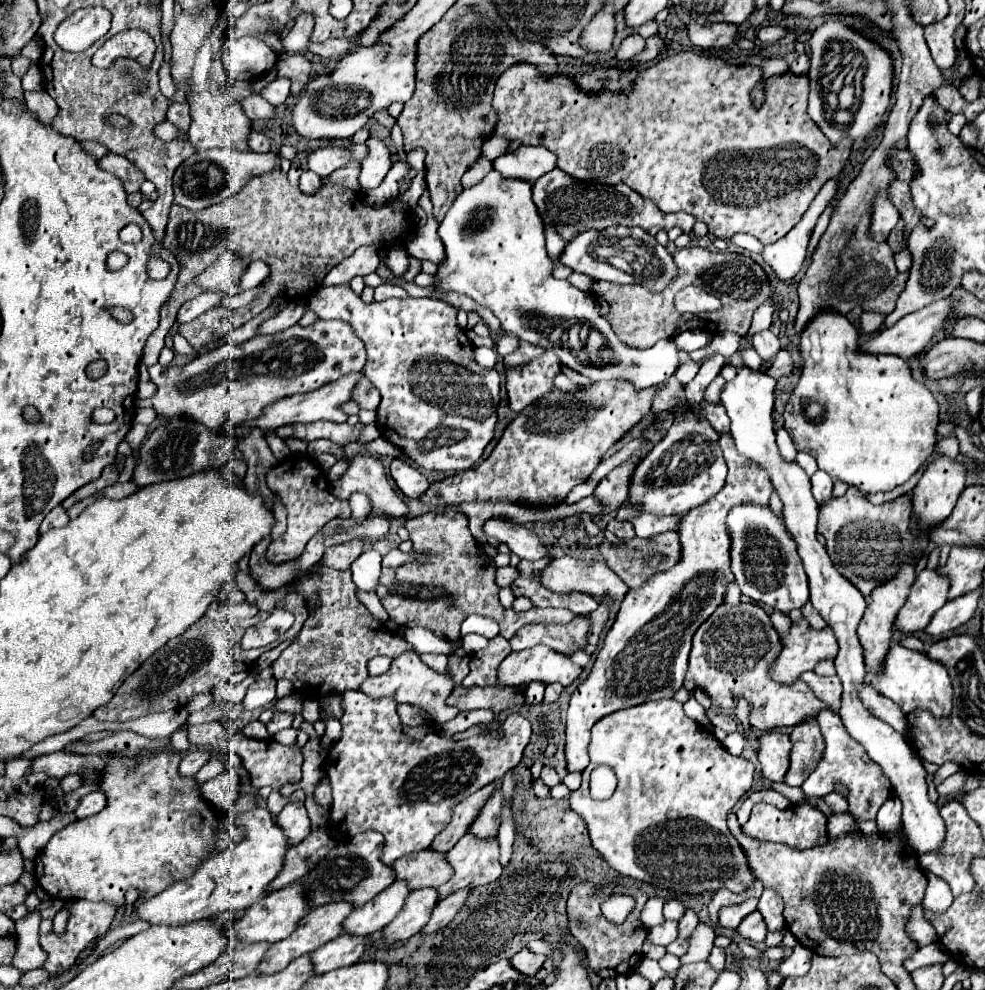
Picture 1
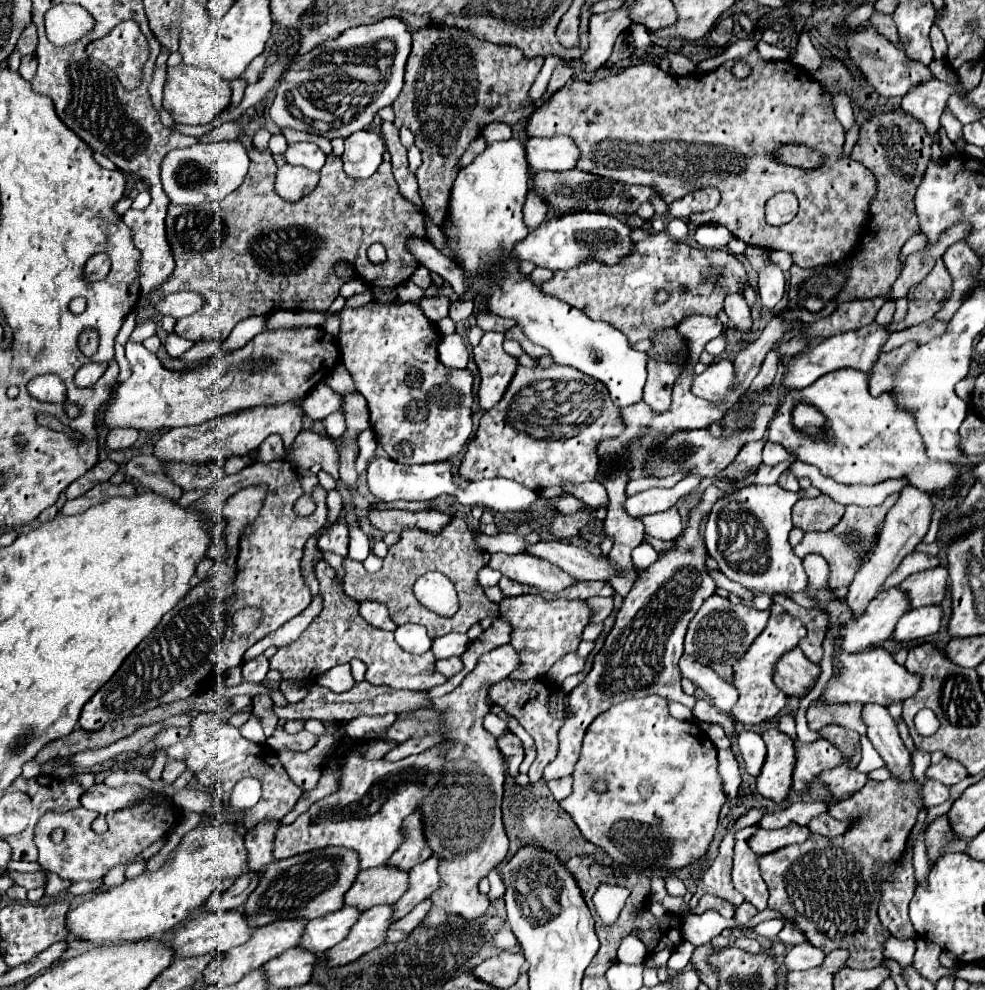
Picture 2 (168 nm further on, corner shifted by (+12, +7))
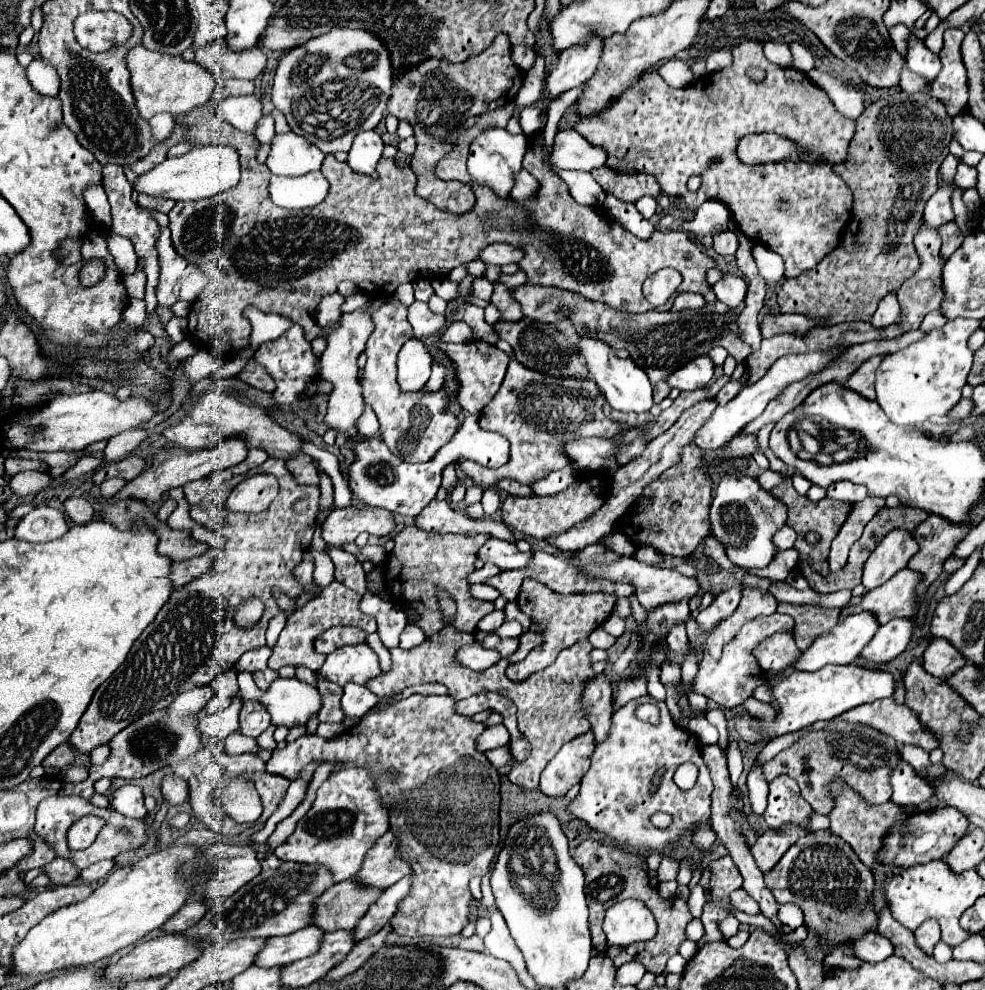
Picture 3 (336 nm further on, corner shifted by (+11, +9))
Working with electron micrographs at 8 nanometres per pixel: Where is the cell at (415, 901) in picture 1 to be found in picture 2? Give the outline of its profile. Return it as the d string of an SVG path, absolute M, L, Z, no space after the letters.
M386 903L364 911L356 925L350 929L350 935L326 953L328 965L330 967L346 965L350 961L356 961L360 955L380 947L386 941L388 929L394 923L392 919L394 907L396 907L394 903L392 905Z

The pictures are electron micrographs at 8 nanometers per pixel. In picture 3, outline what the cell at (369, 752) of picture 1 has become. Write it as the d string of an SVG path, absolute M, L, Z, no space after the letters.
M345 769L329 777L319 789L313 807L297 823L287 843L275 849L279 861L295 861L329 867L333 883L353 877L363 863L365 853L389 829L389 809L381 807L375 783L365 769Z

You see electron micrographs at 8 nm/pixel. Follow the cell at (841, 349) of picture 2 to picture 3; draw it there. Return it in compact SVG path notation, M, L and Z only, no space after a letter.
M805 353L805 355L785 355L781 357L763 379L759 379L757 383L745 387L733 401L729 401L727 405L719 405L715 409L715 413L699 427L697 435L695 435L695 445L699 449L721 449L725 447L733 437L737 437L753 419L757 419L763 409L767 407L769 399L773 399L777 393L781 393L789 383L795 383L807 375L815 375L819 373L823 367L827 367L833 359L837 359L841 353Z

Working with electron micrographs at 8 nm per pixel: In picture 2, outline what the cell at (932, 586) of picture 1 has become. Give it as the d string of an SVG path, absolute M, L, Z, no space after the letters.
M898 585L882 591L858 621L852 621L842 629L842 649L854 653L882 643L892 637L898 619L908 611L908 597L904 597L904 591Z

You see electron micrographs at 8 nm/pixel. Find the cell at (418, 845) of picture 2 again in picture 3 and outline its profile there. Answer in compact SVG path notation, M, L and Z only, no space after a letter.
M387 831L369 849L369 855L365 855L365 863L361 865L361 871L357 871L353 879L357 879L357 883L365 883L365 887L381 887L381 891L385 891L409 873L409 863L401 861L397 855L397 837L391 831Z

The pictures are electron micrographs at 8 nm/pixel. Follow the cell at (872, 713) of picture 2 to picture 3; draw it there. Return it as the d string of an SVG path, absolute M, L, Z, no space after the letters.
M901 761L897 769L891 773L891 787L891 801L901 807L915 807L933 797L933 787L925 779L917 777L913 767L905 761Z

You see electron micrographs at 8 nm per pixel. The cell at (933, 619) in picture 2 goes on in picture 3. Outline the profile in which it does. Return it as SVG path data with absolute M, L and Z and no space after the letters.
M893 619L887 625L877 629L877 635L873 641L865 645L865 651L861 651L861 657L873 663L887 663L895 659L899 653L905 651L911 635L915 629L915 621L911 619Z

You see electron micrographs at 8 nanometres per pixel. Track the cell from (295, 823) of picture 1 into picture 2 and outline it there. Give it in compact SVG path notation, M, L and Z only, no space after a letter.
M264 821L264 825L256 825L246 833L244 841L248 849L248 871L260 871L262 867L274 861L272 845L278 827L280 827L278 821Z

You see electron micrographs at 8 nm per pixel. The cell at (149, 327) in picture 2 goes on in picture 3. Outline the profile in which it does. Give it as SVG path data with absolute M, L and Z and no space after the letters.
M107 165L103 167L103 189L107 193L109 205L111 205L111 215L113 215L113 225L111 229L117 235L123 235L127 239L133 241L135 245L135 253L139 257L139 263L143 267L143 271L147 273L147 291L145 291L145 301L147 301L147 313L153 313L157 307L157 297L155 297L155 289L157 289L157 279L159 279L159 263L157 263L157 239L161 233L159 223L153 219L153 215L149 211L145 211L143 207L139 207L133 199L131 199L131 185L123 175L123 167L119 165Z

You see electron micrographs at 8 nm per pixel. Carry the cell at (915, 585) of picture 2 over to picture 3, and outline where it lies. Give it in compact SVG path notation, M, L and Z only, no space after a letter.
M903 569L881 587L867 591L861 603L847 607L841 615L847 617L853 613L869 611L875 615L879 625L885 625L895 617L913 617L921 605L921 601L915 599L915 587L919 581L921 575L917 575L911 569Z

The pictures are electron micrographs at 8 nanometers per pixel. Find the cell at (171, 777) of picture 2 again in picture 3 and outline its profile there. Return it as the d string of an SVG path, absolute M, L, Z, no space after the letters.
M169 775L161 785L161 793L169 807L179 807L187 801L187 783L177 775Z

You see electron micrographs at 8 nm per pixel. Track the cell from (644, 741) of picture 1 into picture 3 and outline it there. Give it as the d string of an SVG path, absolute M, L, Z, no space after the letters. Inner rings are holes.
M649 695L633 699L613 713L611 735L607 741L595 747L595 753L591 757L591 769L581 779L581 791L577 799L571 803L569 811L575 817L583 819L591 829L613 837L615 843L665 851L671 845L675 845L681 835L687 835L697 821L709 819L713 783L709 777L709 769L701 759L697 737L673 723L669 709L665 707L663 701L653 699L653 703L661 711L661 723L657 727L643 723L635 717L635 707L651 699L653 697ZM687 761L697 765L699 777L693 789L681 791L673 783L673 773L681 763ZM659 767L665 767L661 787L657 793L649 793L651 779ZM655 811L669 813L673 817L671 825L665 829L653 827L649 817Z

